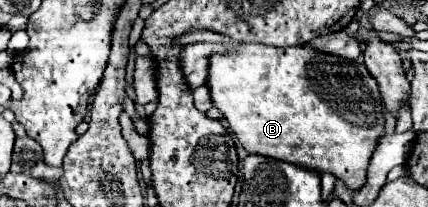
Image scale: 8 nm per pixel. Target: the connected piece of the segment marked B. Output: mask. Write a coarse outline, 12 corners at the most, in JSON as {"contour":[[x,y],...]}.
{"contour":[[234,43],[212,103],[244,149],[348,189],[384,135],[362,61]]}

